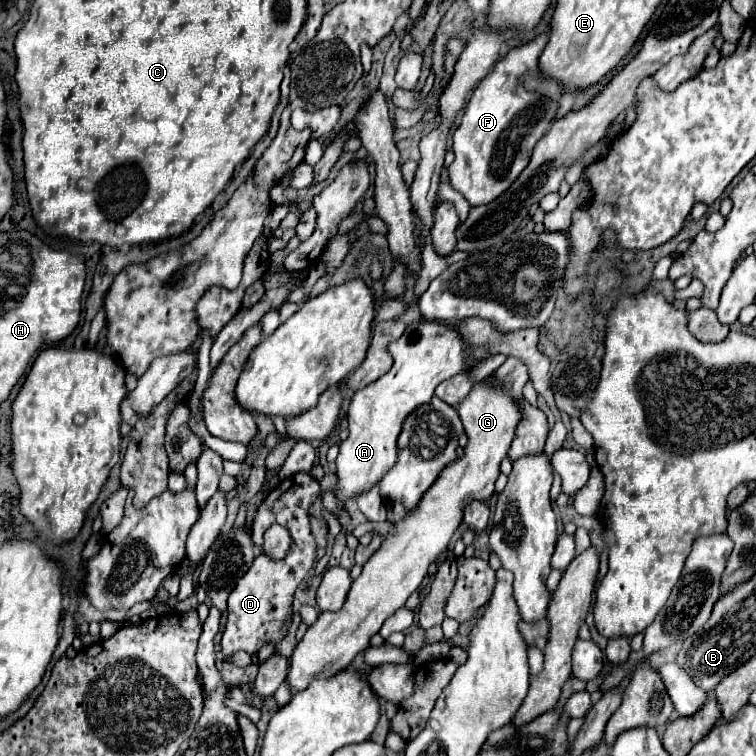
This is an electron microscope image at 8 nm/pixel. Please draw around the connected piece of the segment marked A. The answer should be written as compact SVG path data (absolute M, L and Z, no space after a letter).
M411 322L405 328L403 336L391 342L387 350L393 358L393 368L377 382L365 386L363 390L357 390L349 402L349 410L347 410L349 438L341 442L339 456L337 456L337 478L339 478L341 498L355 498L357 494L369 490L373 484L379 482L379 476L383 476L397 460L397 436L407 414L413 412L417 406L427 404L441 382L461 374L473 362L473 350L465 342L465 338L459 334L455 326L443 324L443 322Z

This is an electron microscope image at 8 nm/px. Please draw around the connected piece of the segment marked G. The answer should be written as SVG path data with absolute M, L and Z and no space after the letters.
M508 357L491 376L487 376L483 382L477 382L471 388L471 392L459 402L457 412L461 416L461 422L463 422L467 438L469 438L465 456L461 460L455 460L451 466L447 466L447 470L443 470L443 474L435 482L435 486L431 486L431 490L427 490L427 494L423 496L423 502L419 504L419 510L415 510L415 514L405 514L405 518L401 522L393 522L393 534L389 538L385 538L383 544L379 546L379 550L367 560L361 576L351 584L351 590L347 594L343 608L337 612L321 612L317 622L307 628L305 636L297 642L297 646L293 650L291 666L289 666L289 672L285 678L285 682L289 684L289 688L293 692L305 690L305 686L321 674L329 676L329 674L335 674L335 672L347 668L353 662L353 658L369 646L369 638L379 632L381 624L395 610L405 606L407 598L419 588L419 584L423 582L423 578L427 574L429 564L437 560L437 556L447 548L453 532L459 528L461 518L463 518L463 508L473 500L491 498L495 480L499 476L499 464L507 456L507 452L511 448L511 440L517 432L517 426L523 420L521 390L527 382L529 382L527 366L519 358Z

